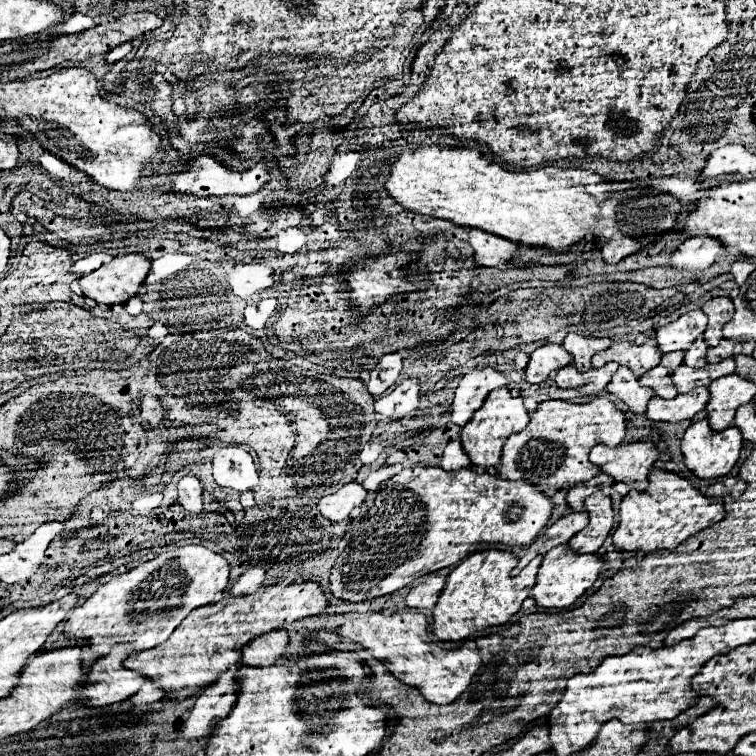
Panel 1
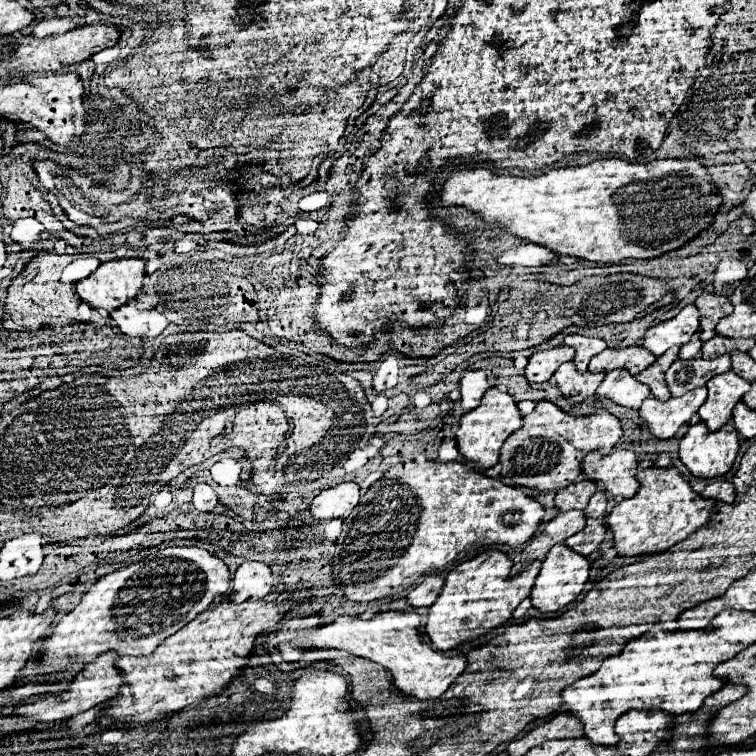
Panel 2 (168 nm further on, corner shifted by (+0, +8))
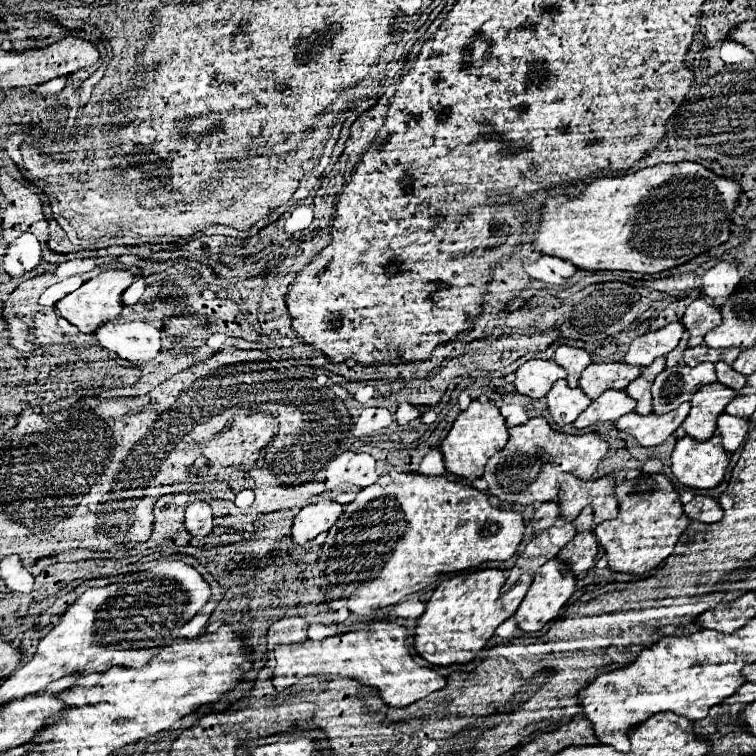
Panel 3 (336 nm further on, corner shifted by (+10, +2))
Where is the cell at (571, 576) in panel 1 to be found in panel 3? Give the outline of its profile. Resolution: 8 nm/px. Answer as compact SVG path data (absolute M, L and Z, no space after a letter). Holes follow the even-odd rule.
M550 559L548 563L544 563L540 567L540 571L534 575L534 581L522 601L522 605L518 607L518 611L514 613L514 619L516 619L516 625L522 629L522 631L528 631L528 633L534 633L534 631L540 631L546 623L550 623L552 619L556 619L560 615L560 609L566 605L566 601L574 595L576 591L576 579L572 575L572 571L568 571L558 559Z

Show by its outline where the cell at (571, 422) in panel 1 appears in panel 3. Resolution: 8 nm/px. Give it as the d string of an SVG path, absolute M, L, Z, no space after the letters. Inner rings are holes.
M536 417L526 425L510 427L506 447L486 463L484 479L488 481L488 495L500 499L500 503L544 503L556 501L558 495L558 473L572 473L574 477L588 481L592 479L600 459L608 451L608 443L596 433L566 435L554 431L546 419Z

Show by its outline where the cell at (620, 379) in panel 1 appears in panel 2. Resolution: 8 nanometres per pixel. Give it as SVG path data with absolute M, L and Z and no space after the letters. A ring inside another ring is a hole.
M614 369L614 371L606 373L606 377L600 383L596 395L612 399L614 403L618 403L622 407L640 409L642 401L650 395L650 389L648 389L648 385L638 383L630 375L628 369Z

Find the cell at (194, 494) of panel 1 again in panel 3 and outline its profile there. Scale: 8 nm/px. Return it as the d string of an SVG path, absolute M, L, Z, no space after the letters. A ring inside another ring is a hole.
M196 501L186 509L186 519L184 519L184 527L186 531L194 537L194 539L204 539L206 535L212 533L214 521L212 521L212 509L208 503L204 501Z

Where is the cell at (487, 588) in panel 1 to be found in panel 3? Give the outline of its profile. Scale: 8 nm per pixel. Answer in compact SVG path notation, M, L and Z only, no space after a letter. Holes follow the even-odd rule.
M494 569L466 571L444 579L432 593L430 601L426 603L426 611L418 619L418 625L414 629L416 653L430 665L438 667L474 661L494 635L496 627L516 613L530 583L532 575L524 573L514 587L510 587L506 593L498 593L498 587L494 583Z

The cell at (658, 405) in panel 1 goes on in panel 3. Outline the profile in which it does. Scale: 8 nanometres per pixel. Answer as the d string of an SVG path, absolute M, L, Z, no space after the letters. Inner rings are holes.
M682 403L678 409L666 413L666 415L638 415L638 413L628 413L620 417L614 425L618 431L626 431L638 439L642 447L654 447L664 443L688 417L690 403Z

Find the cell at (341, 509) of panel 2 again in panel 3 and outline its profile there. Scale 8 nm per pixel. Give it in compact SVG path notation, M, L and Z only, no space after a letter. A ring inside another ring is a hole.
M320 499L318 503L300 509L300 513L294 517L292 523L292 541L296 545L302 545L318 537L320 533L328 531L338 521L340 515L342 515L342 505L330 499Z

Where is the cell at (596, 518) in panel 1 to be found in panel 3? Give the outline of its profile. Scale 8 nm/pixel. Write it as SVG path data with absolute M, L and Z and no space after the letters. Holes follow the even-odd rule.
M586 533L586 535L576 535L560 553L558 553L558 559L570 567L572 575L580 575L580 573L586 573L588 569L594 567L594 561L596 561L596 555L598 555L598 541L592 533Z

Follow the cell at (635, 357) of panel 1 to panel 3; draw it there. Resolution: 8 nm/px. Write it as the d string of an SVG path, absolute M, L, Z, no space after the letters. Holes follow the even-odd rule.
M592 363L580 377L580 389L594 401L608 389L626 389L640 375L640 367L626 363Z

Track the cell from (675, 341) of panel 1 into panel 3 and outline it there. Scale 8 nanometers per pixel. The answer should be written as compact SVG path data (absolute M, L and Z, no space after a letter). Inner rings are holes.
M680 321L666 325L664 329L650 331L642 337L636 337L630 343L630 349L624 357L624 363L636 367L648 367L656 357L666 357L680 341L684 325Z

